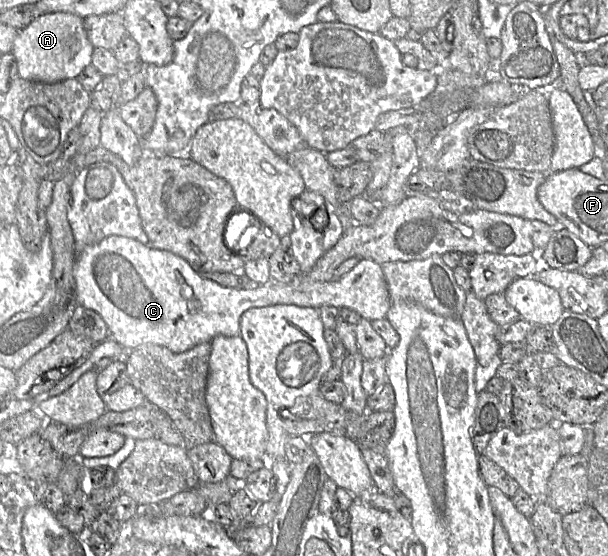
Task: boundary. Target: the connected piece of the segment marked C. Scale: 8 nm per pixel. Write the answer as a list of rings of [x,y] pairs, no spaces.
[[[112,235],[97,244],[86,247],[76,259],[74,267],[78,305],[96,311],[105,321],[110,337],[126,350],[134,350],[145,344],[164,346],[174,353],[182,353],[194,346],[211,342],[218,335],[237,336],[240,318],[250,308],[276,304],[300,307],[322,306],[349,308],[369,321],[385,319],[391,300],[381,265],[367,259],[359,263],[337,281],[328,282],[269,282],[250,288],[223,287],[204,277],[185,259],[169,251],[153,248],[132,238]]]

